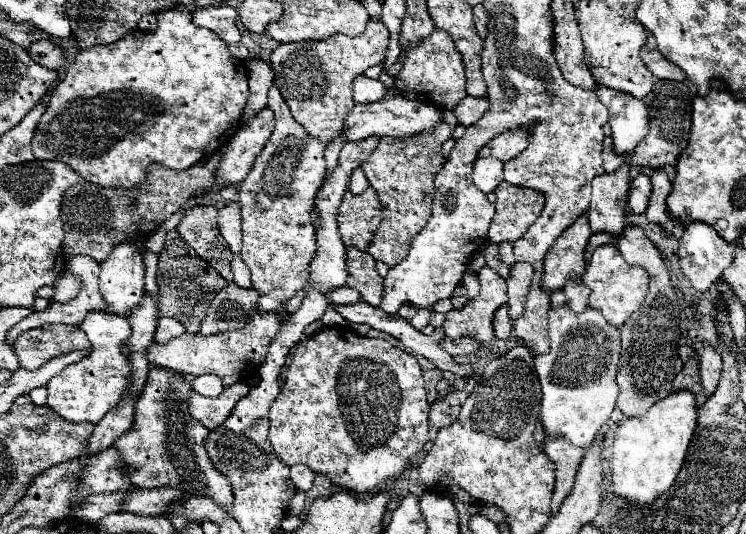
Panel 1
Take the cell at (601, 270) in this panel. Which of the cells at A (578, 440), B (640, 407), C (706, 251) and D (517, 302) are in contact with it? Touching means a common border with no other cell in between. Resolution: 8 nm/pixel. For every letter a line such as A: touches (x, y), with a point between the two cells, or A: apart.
A: touches (604, 317)
B: touches (643, 269)
C: apart
D: apart

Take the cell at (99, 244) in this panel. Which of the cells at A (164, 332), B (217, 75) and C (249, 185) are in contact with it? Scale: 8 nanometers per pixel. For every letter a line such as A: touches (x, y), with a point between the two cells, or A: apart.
A: apart
B: touches (148, 168)
C: apart

